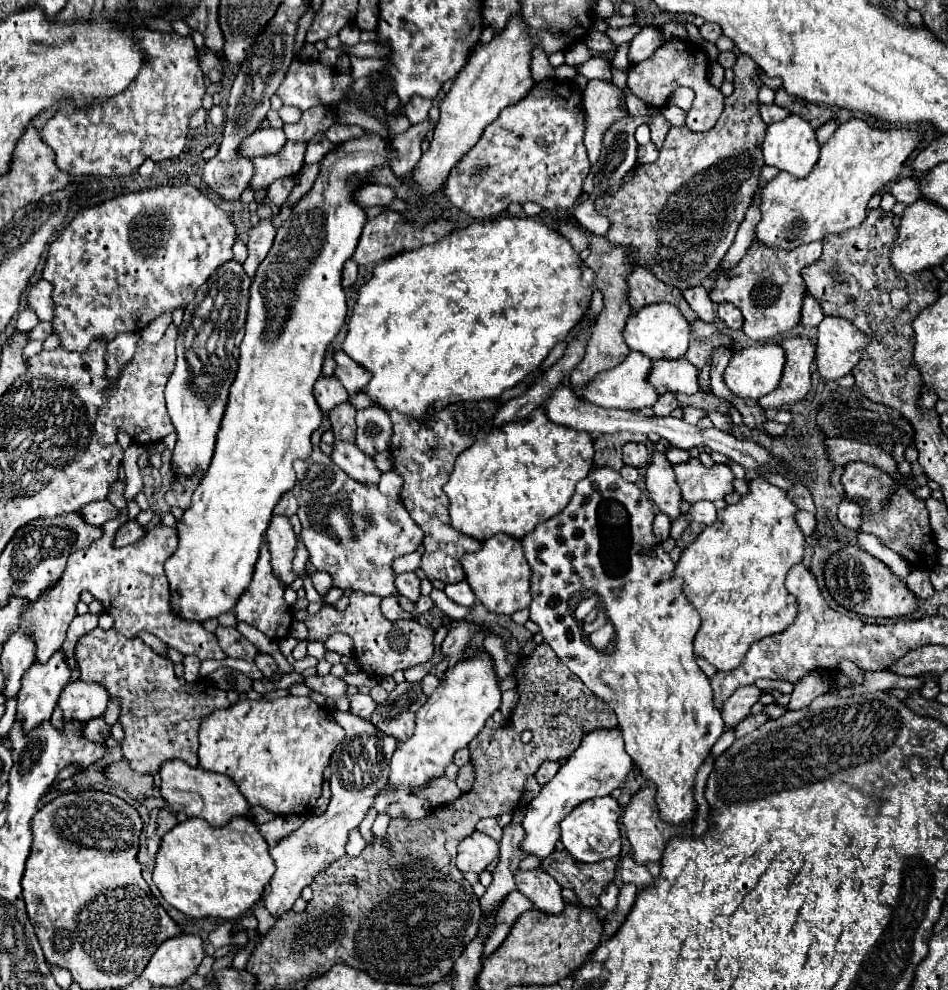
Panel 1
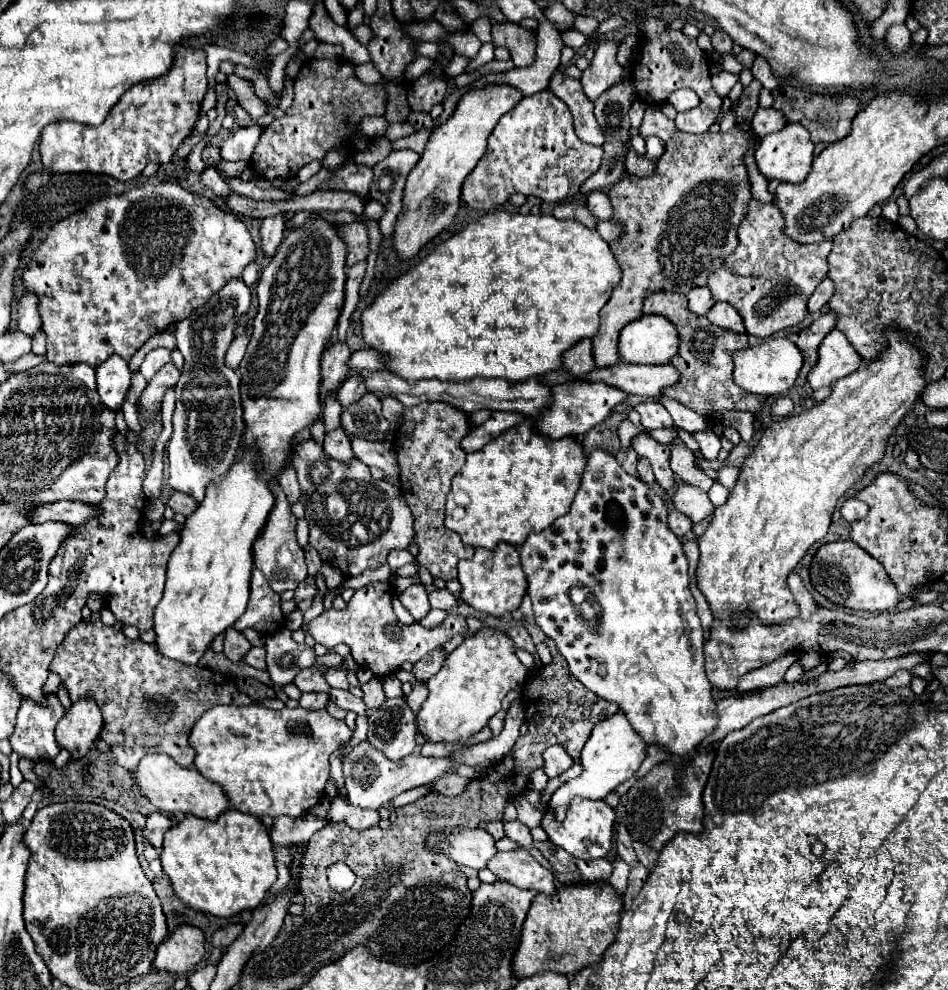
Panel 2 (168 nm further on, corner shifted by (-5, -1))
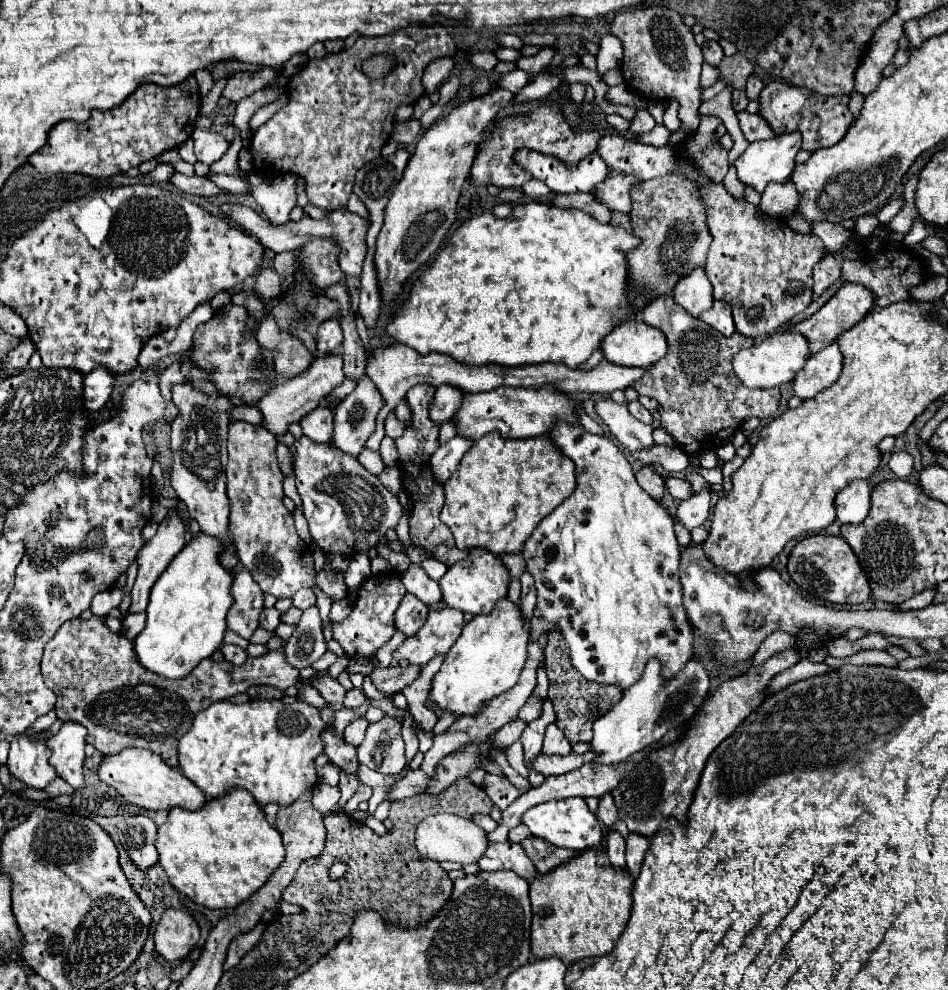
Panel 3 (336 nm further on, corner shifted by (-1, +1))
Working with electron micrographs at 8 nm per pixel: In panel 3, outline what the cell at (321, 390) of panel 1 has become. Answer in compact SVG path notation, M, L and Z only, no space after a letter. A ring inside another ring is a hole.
M327 320L319 326L319 334L317 334L317 350L319 356L327 356L331 352L335 352L343 342L343 332L337 320Z

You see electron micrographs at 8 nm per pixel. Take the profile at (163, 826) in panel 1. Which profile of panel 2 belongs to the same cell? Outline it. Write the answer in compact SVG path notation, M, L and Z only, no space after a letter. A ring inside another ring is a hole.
M153 812L145 826L143 826L143 838L145 842L149 842L151 846L155 846L157 850L161 850L161 842L163 842L163 834L171 828L171 820L161 814L161 812Z

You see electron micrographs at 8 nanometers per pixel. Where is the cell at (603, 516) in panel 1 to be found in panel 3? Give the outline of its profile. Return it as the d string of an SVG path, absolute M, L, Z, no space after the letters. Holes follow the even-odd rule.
M565 422L555 424L549 436L561 452L573 460L577 488L553 514L539 522L531 538L523 544L521 554L527 572L535 580L541 618L559 630L569 648L571 664L575 664L583 678L595 684L629 688L641 676L641 658L659 658L663 664L661 674L675 678L695 656L695 636L687 612L683 610L683 590L679 582L681 548L673 532L673 518L657 500L641 490L631 464L613 440L589 434L583 426L569 426Z

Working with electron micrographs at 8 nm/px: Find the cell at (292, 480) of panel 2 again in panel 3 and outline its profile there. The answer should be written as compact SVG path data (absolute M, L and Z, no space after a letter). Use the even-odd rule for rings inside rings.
M277 444L277 458L279 458L279 468L283 472L283 476L291 476L293 474L293 456L291 450L283 444Z

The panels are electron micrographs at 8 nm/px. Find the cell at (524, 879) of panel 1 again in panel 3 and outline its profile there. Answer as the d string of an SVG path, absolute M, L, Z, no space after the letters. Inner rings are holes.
M505 842L505 844L489 844L487 852L479 858L479 868L485 872L497 872L497 870L513 870L527 882L531 882L537 876L537 870L527 858L521 844Z

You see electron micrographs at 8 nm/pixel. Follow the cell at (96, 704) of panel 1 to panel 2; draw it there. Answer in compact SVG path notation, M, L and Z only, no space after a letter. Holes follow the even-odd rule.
M91 698L73 704L69 712L59 720L55 738L59 748L71 754L71 760L81 760L93 748L99 728L103 726L103 716L99 716L99 706Z

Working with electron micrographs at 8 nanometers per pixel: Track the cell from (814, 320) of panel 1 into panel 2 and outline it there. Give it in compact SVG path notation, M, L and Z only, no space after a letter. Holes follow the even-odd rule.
M825 278L823 282L819 282L819 286L815 288L813 296L809 298L809 310L811 312L821 310L827 304L827 300L833 296L833 292L835 292L835 284L833 284L831 278Z

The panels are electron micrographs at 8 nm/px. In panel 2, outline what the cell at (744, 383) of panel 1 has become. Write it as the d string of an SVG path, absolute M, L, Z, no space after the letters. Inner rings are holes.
M771 338L759 346L735 352L733 362L735 362L733 376L735 376L737 386L741 386L743 390L751 394L777 396L777 394L785 394L795 384L799 370L803 366L803 356L789 338Z

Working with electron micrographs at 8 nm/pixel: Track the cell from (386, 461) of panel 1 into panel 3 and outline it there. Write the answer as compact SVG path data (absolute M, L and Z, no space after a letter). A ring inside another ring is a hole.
M385 468L379 474L379 480L393 492L399 494L401 492L401 470L399 468Z

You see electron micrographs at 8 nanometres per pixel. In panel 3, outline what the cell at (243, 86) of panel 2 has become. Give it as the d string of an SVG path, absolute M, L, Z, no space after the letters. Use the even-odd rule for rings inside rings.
M235 130L235 140L237 140L237 142L233 142L233 144L229 146L227 154L225 154L217 164L211 166L211 172L215 172L215 174L239 176L239 178L247 178L247 172L243 172L243 170L239 168L239 164L237 164L239 150L243 148L243 142L241 142L241 130Z

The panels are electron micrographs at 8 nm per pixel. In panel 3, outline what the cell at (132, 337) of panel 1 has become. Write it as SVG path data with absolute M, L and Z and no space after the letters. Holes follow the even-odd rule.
M97 366L95 370L91 370L91 374L85 376L85 408L89 412L97 412L107 404L113 392L113 382L113 374L111 370L107 370L107 366Z

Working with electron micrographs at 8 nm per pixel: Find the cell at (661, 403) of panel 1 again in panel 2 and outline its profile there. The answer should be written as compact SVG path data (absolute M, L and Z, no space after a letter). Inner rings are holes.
M647 400L635 406L635 410L641 416L641 426L647 430L655 430L655 428L669 428L673 426L673 418L671 414L655 400Z

